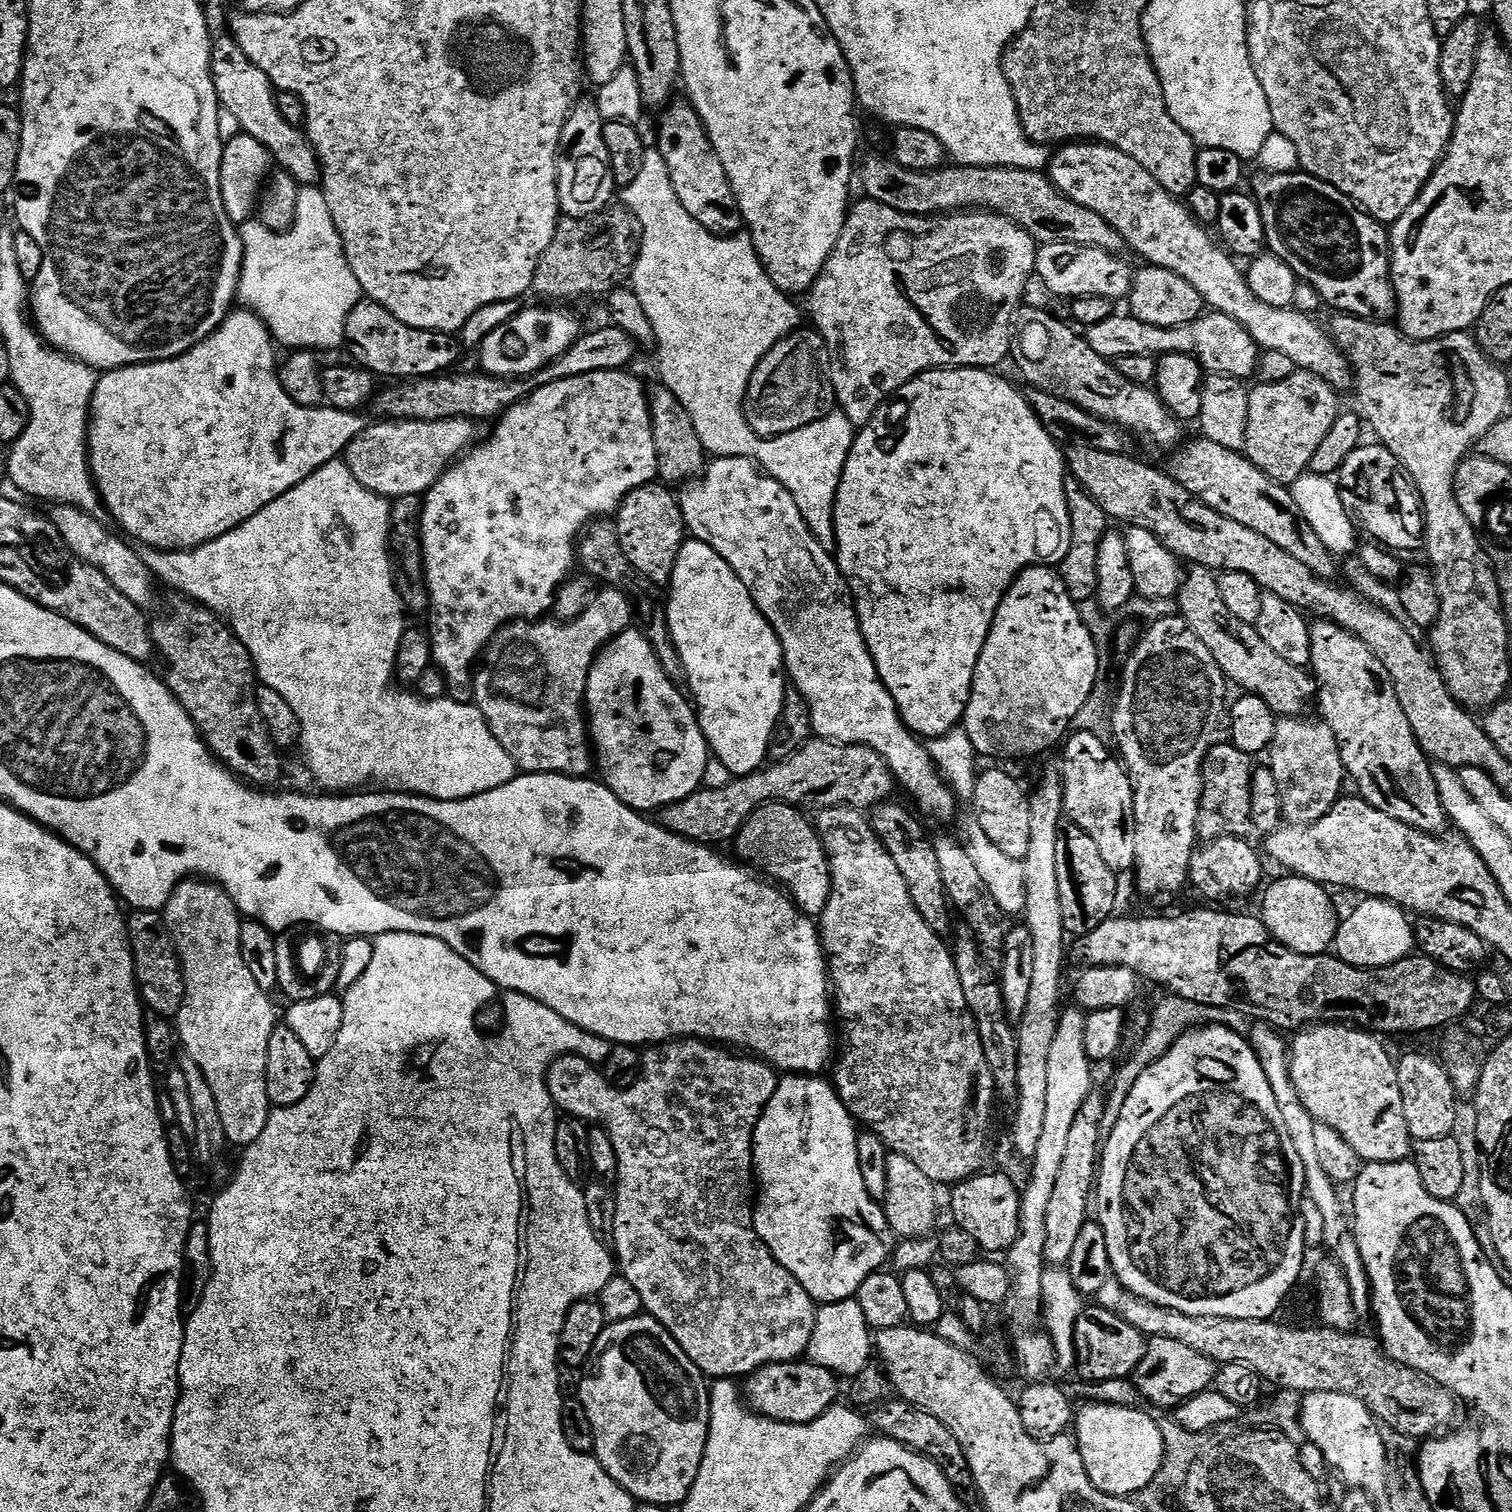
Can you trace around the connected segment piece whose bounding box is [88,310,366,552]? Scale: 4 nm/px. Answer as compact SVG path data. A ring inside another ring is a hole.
M233 310L220 323L220 329L210 334L198 346L173 360L159 360L153 364L132 364L129 368L115 368L112 372L103 373L96 381L92 395L92 411L88 426L88 463L92 465L92 479L100 492L100 499L108 514L125 528L129 537L141 540L139 543L147 548L159 548L161 552L197 548L211 540L217 540L222 534L242 526L246 518L254 518L258 510L270 506L286 490L298 486L314 470L337 459L358 434L362 434L366 421L360 412L343 412L331 406L307 408L298 406L286 390L282 390L278 371L278 356L272 345L273 333L268 331L264 319L251 310Z

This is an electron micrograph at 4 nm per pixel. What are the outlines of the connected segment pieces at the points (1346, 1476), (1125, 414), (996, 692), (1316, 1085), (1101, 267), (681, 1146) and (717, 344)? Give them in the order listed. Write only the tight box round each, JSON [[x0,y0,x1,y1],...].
[[1299,1392,1387,1502],[1014,308,1181,446],[962,567,1102,762],[1290,1022,1413,1164],[1035,244,1134,302],[548,1040,818,1378],[622,146,854,549]]

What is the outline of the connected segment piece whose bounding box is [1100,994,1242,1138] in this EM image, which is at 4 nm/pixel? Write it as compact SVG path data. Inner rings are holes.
M1168 994L1165 997L1165 1000L1153 1010L1152 1021L1149 1022L1148 1029L1145 1030L1144 1037L1140 1040L1140 1045L1129 1054L1128 1061L1117 1070L1116 1077L1112 1080L1112 1089L1107 1089L1104 1113L1100 1122L1101 1137L1107 1138L1114 1130L1114 1126L1118 1122L1118 1114L1122 1114L1122 1106L1126 1106L1126 1098L1130 1094L1130 1090L1134 1090L1134 1082L1138 1082L1138 1078L1142 1078L1142 1070L1146 1070L1154 1062L1158 1062L1158 1058L1162 1058L1162 1054L1166 1054L1170 1050L1170 1046L1174 1046L1174 1042L1178 1042L1178 1038L1185 1032L1209 1024L1220 1024L1225 1028L1234 1029L1241 1027L1242 1017L1238 1012L1229 1012L1226 1008L1202 1006L1198 1002L1190 1002L1181 996Z

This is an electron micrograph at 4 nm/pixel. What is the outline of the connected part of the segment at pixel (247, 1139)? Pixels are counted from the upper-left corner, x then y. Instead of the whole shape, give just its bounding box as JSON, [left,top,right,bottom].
[162,878,278,1145]

